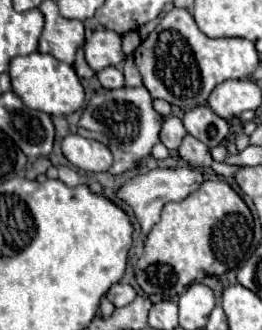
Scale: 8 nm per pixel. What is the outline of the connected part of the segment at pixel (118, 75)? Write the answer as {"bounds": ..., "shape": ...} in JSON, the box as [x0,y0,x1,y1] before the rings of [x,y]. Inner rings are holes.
{"bounds":[97,67,125,89],"shape":[[[105,67],[103,71],[97,73],[97,77],[99,77],[99,81],[101,81],[101,85],[103,85],[105,89],[119,89],[119,87],[125,85],[123,73],[121,73],[121,69],[117,69],[117,67]]]}

